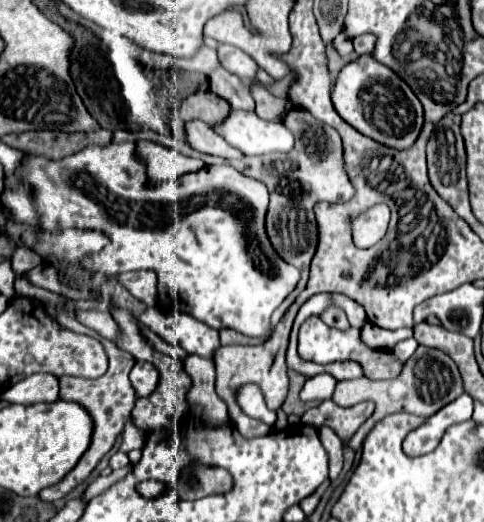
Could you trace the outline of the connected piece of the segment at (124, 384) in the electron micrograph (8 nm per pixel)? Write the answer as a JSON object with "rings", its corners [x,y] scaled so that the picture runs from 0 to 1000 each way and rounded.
{"rings":[[[200,642],[200,649],[209,649],[213,665],[217,665],[217,676],[225,684],[225,707],[217,718],[209,718],[205,726],[167,726],[167,722],[126,722],[122,726],[122,738],[126,738],[126,764],[147,764],[147,768],[159,768],[167,772],[192,799],[192,841],[188,841],[188,852],[180,860],[180,868],[163,879],[163,891],[155,891],[155,898],[147,906],[138,906],[138,914],[130,914],[130,921],[122,921],[122,929],[110,929],[110,933],[97,933],[81,944],[81,952],[89,960],[118,960],[126,952],[134,952],[138,944],[147,944],[159,929],[167,929],[184,910],[188,902],[196,898],[196,891],[213,879],[217,868],[225,868],[225,860],[233,856],[238,841],[250,833],[250,826],[258,822],[258,810],[271,803],[271,787],[279,780],[279,768],[283,768],[283,753],[267,730],[267,711],[275,707],[279,699],[279,688],[271,676],[262,672],[250,672],[233,653],[225,649],[213,649],[209,642]]]}

